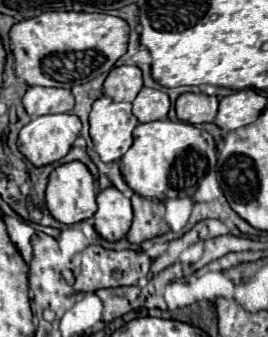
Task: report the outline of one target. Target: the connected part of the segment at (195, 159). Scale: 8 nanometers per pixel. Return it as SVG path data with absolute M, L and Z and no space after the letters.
M151 121L139 123L133 131L133 145L121 157L121 173L127 185L141 197L189 197L195 193L201 177L209 169L209 157L215 153L215 141L209 133L183 121Z

